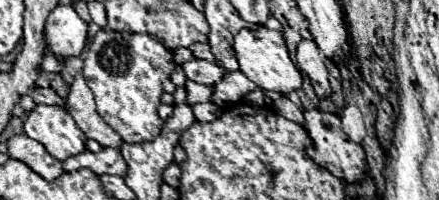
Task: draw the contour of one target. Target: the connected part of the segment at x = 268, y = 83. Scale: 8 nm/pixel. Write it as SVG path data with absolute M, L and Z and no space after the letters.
M259 27L257 31L243 29L235 35L233 49L235 49L237 61L239 61L241 73L247 79L251 79L259 89L271 89L271 91L279 91L279 93L287 95L289 91L297 91L301 87L301 71L289 59L281 33L269 31L265 27Z

